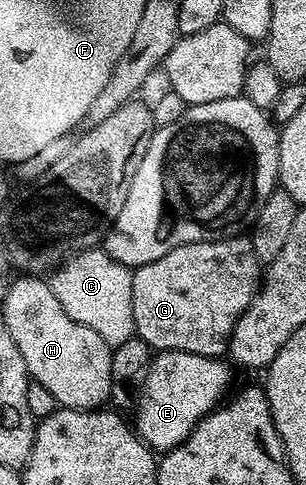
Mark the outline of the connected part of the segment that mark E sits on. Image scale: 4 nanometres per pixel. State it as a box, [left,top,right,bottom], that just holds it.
[136,352,231,454]

